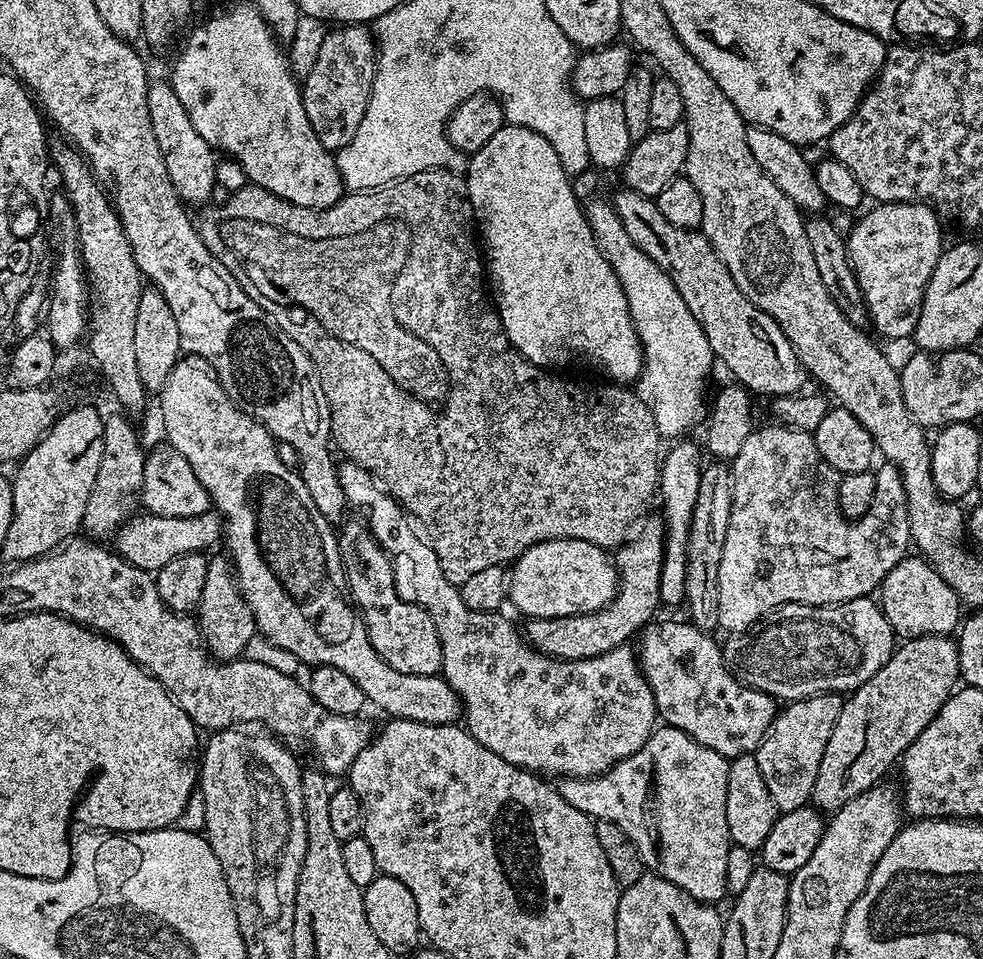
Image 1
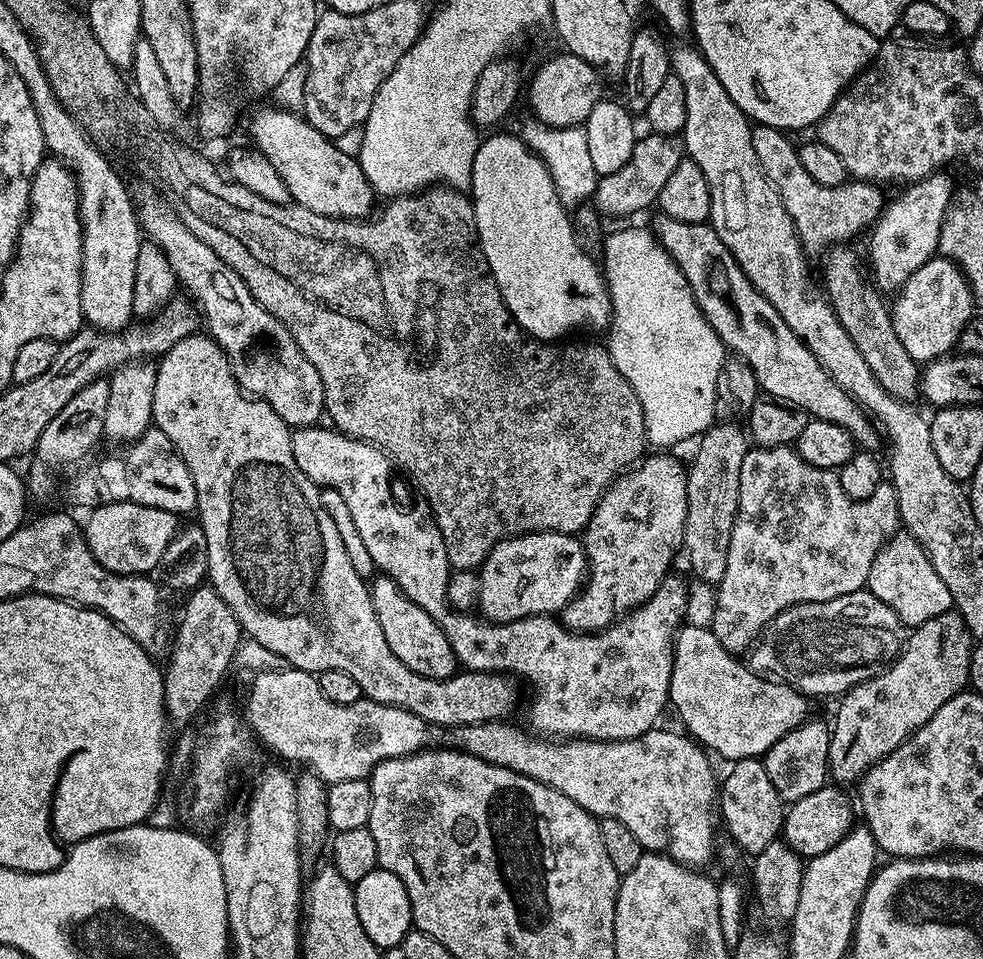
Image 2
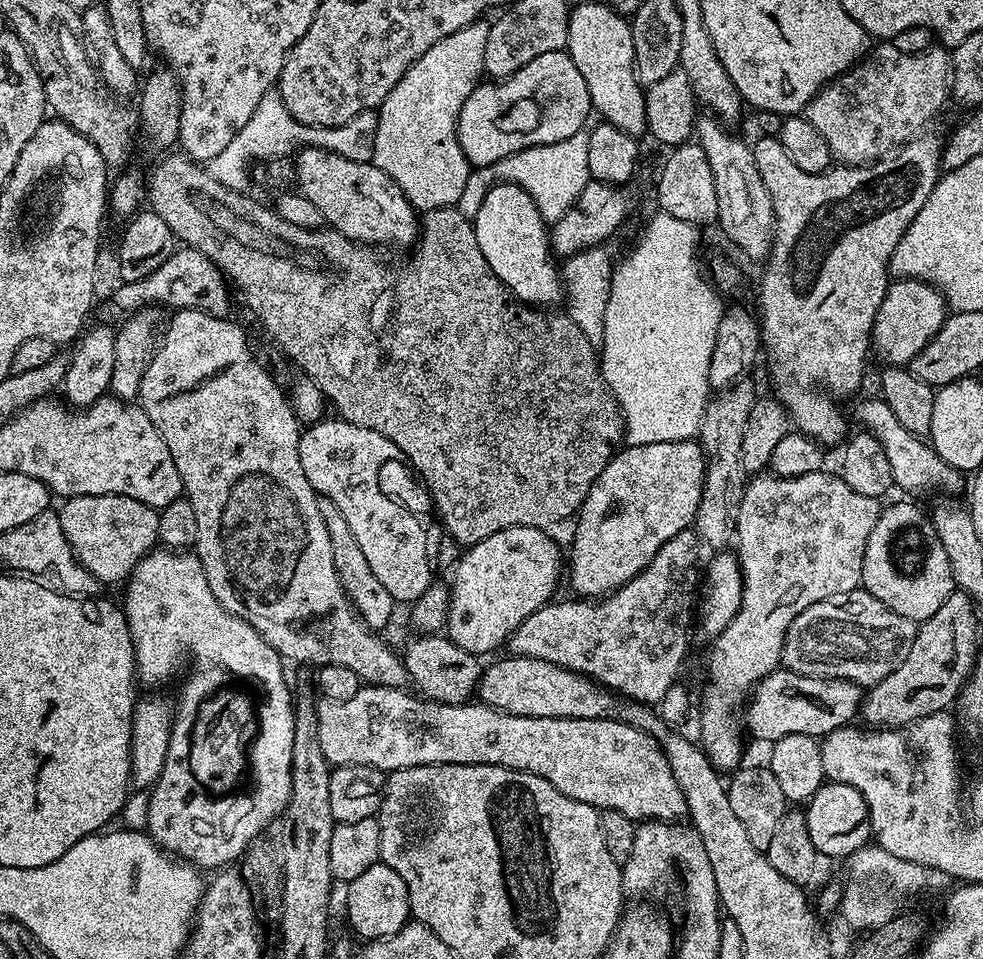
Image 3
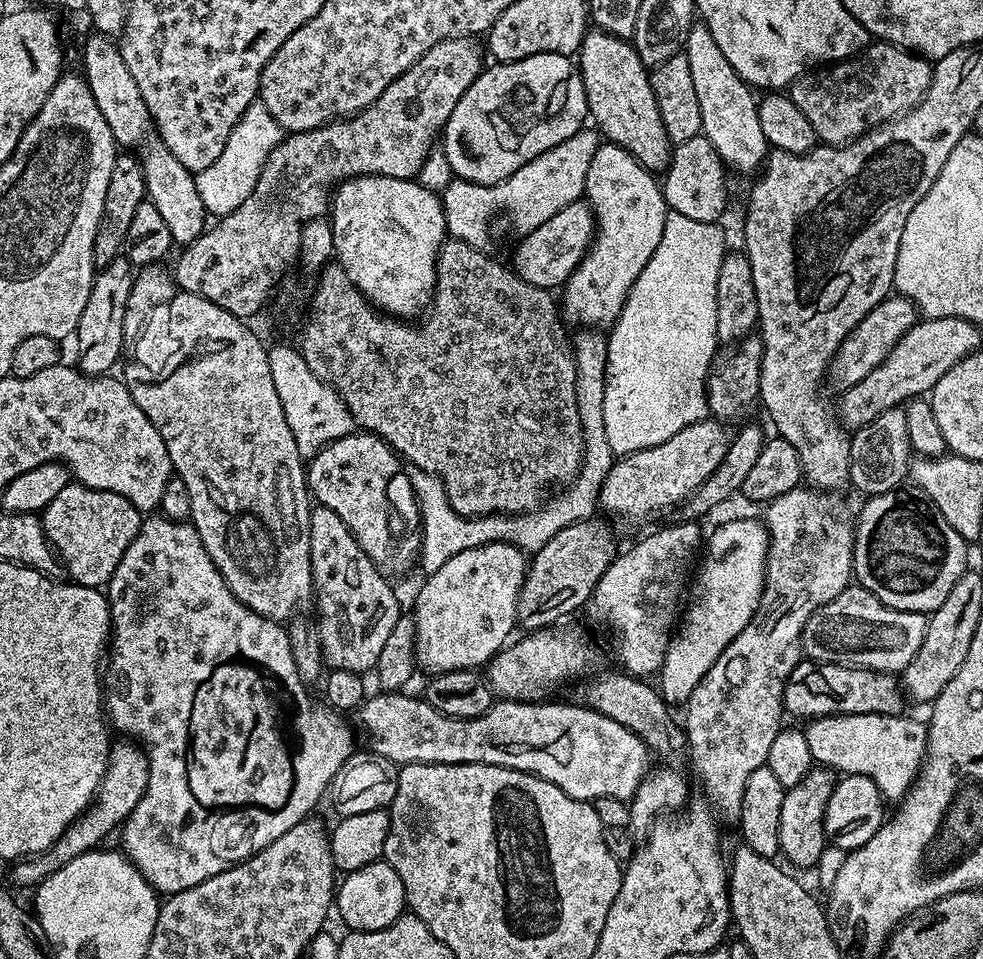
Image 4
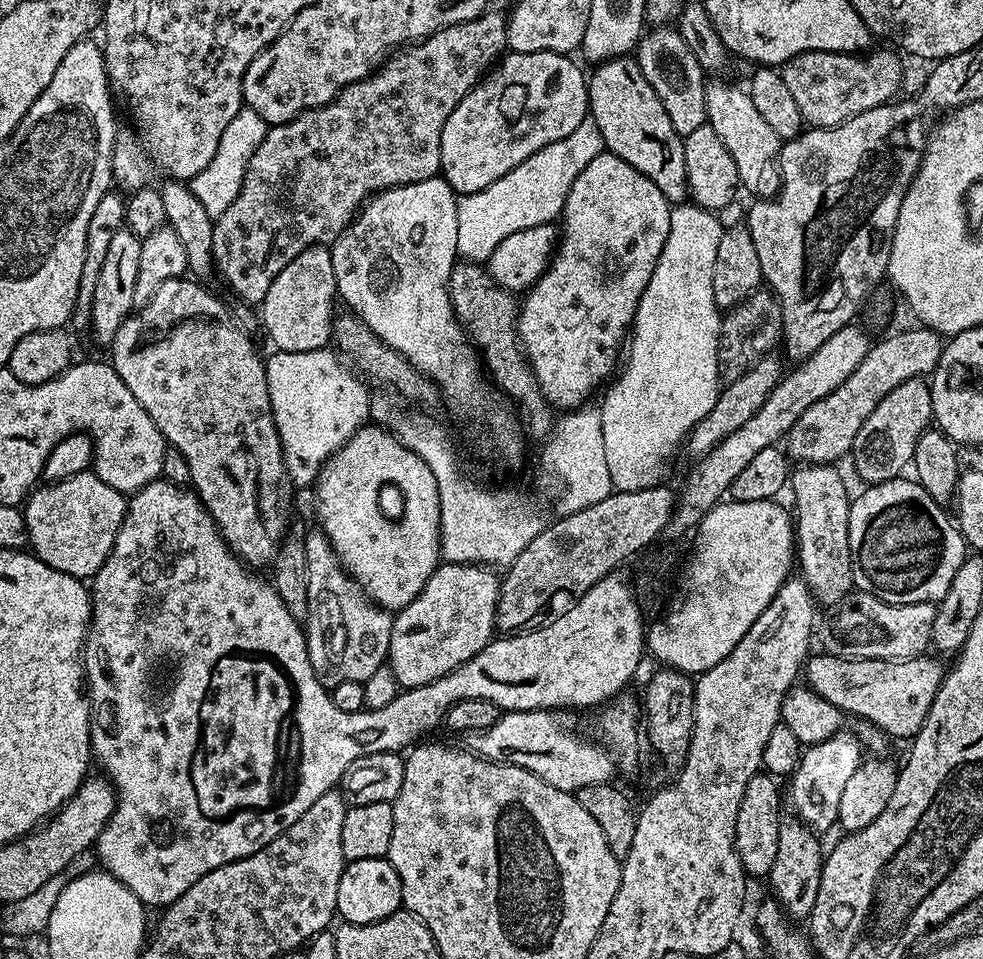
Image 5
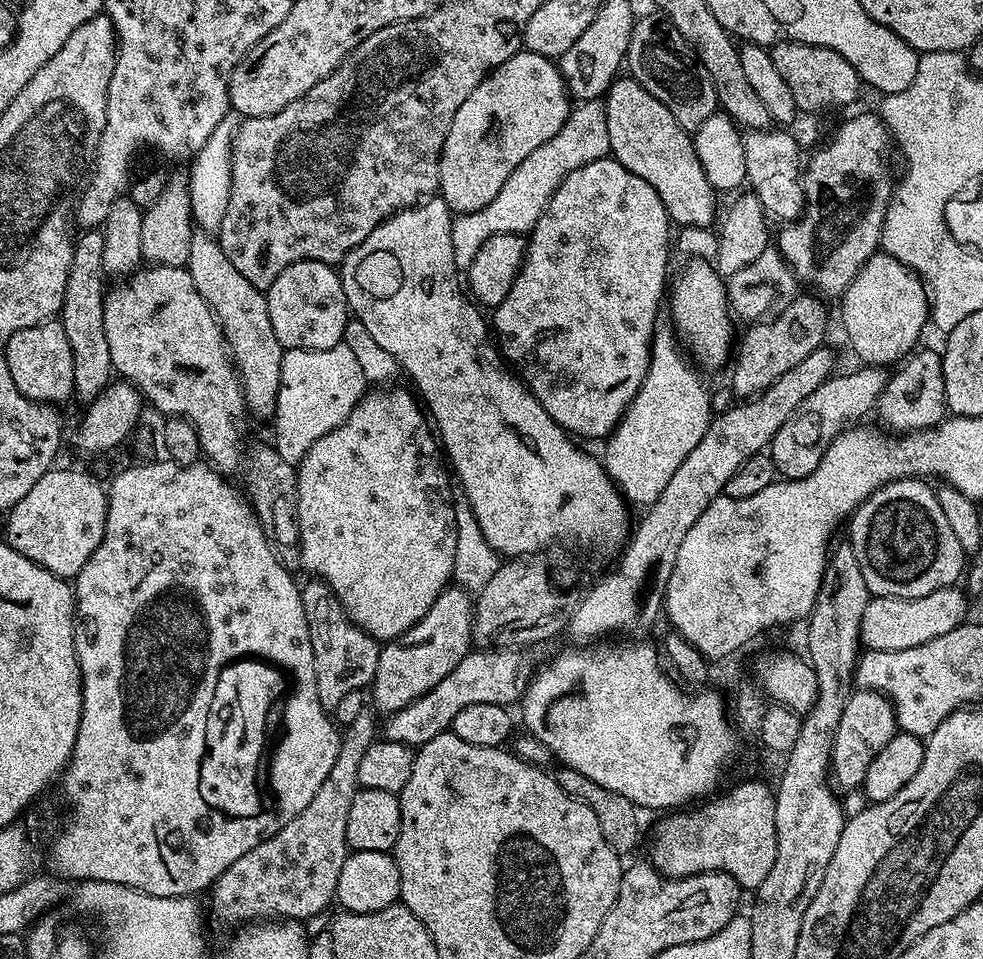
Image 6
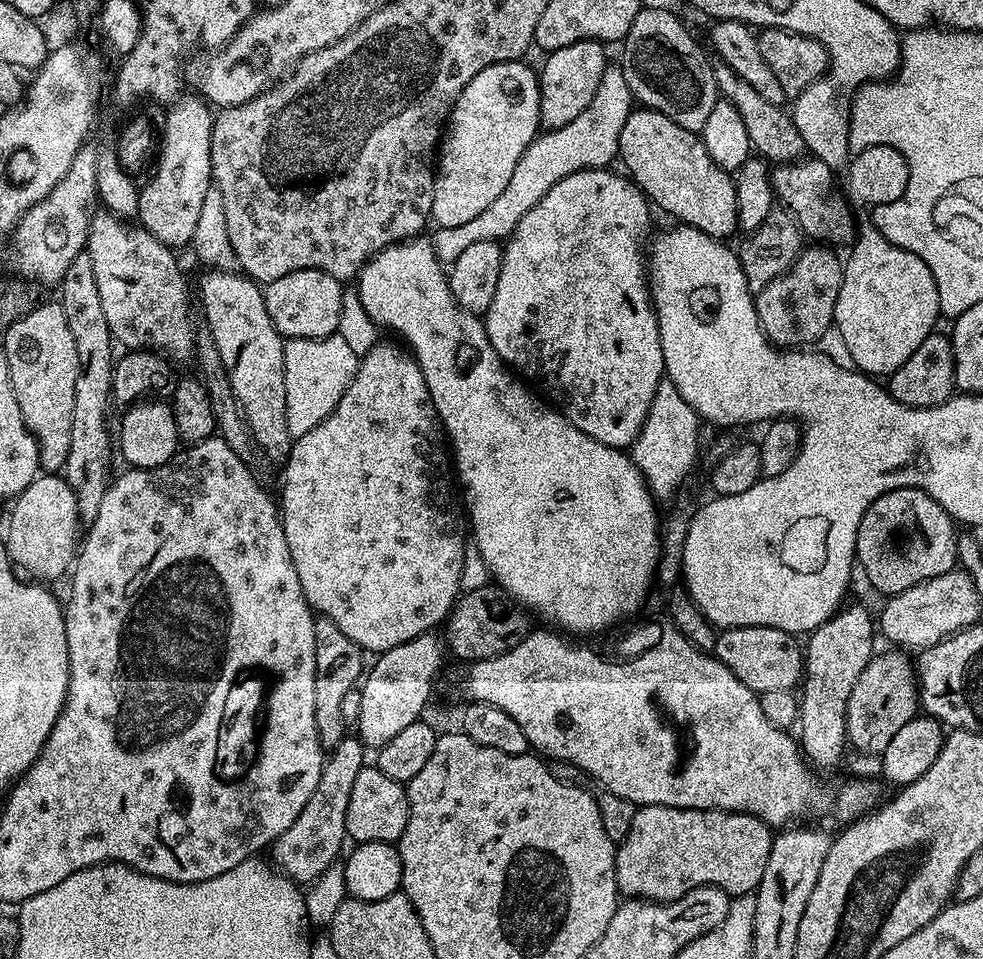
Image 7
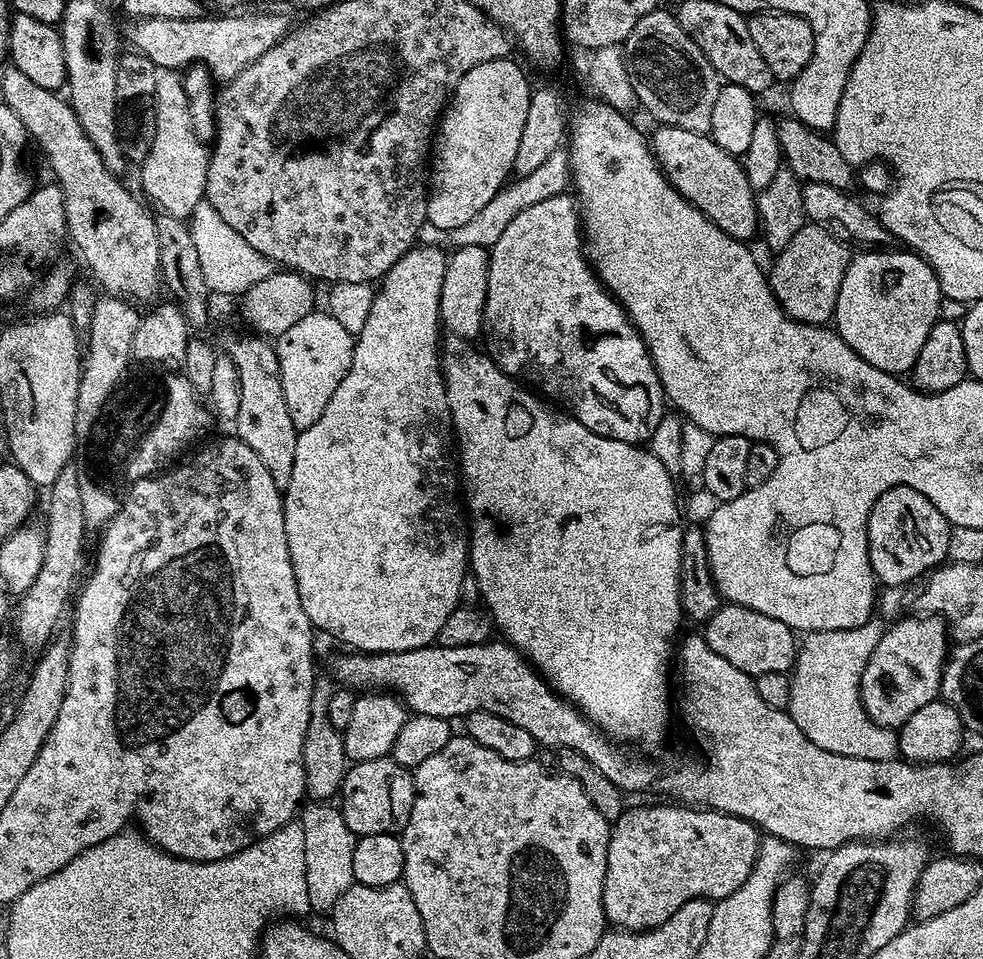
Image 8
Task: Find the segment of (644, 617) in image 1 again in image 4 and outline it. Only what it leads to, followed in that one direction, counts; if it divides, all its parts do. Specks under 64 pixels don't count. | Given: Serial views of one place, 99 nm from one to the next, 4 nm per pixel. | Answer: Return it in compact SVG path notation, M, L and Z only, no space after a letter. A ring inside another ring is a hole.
M705 418L678 430L674 438L666 438L653 448L643 448L615 461L602 482L599 507L612 516L617 516L624 524L644 524L655 518L659 512L668 512L684 503L688 495L726 458L732 445L733 429L727 423L715 418Z

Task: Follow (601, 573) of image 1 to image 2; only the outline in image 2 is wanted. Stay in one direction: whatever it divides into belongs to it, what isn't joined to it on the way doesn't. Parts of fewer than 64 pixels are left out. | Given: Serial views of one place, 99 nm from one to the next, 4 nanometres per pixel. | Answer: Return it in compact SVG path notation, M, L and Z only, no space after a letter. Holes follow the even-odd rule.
M525 532L522 536L510 536L507 540L498 542L494 546L494 550L490 550L490 554L484 559L484 563L478 569L478 579L476 581L476 602L478 612L485 620L492 621L493 624L505 624L511 620L518 618L526 618L527 616L547 616L549 614L559 614L580 591L586 579L586 561L584 558L584 545L575 535L566 532Z

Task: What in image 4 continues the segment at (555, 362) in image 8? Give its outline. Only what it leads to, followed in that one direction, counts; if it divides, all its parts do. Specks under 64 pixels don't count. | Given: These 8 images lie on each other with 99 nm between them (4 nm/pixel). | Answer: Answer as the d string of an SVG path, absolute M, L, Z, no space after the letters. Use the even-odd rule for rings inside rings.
M601 142L598 150L594 150L594 159L590 162L590 170L586 170L586 186L584 196L592 206L596 215L596 234L592 237L592 246L582 258L582 262L570 274L562 289L562 316L565 321L580 326L595 326L600 330L611 329L622 314L622 306L634 286L638 282L638 274L650 262L654 250L658 250L658 242L662 242L662 230L666 226L669 214L668 203L664 200L661 181L647 168L643 168L622 146Z

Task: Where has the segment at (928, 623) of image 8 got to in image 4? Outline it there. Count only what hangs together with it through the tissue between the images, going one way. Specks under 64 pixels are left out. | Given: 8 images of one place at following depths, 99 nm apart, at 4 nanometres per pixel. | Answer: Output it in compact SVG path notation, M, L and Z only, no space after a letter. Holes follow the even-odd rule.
M816 766L806 774L806 778L802 778L802 782L798 782L798 786L785 791L782 798L782 818L778 818L779 855L785 856L793 864L793 869L812 868L824 856L826 802L830 802L830 794L836 781L837 777L829 769Z

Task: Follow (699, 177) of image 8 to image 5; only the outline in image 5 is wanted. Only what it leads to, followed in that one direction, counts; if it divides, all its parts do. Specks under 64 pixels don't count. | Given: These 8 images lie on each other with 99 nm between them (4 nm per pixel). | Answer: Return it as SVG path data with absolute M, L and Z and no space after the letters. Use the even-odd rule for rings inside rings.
M631 55L615 56L593 68L587 77L588 110L602 134L605 149L646 174L669 202L683 201L688 196L684 137L674 130L662 98L654 94L654 86L646 82L638 62Z

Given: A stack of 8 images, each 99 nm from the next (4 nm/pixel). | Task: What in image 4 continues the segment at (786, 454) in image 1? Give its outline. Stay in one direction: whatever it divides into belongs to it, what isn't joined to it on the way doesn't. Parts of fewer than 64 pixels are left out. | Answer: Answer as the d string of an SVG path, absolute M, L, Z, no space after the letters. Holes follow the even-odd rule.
M801 486L795 488L794 490L790 490L786 494L782 494L778 498L774 498L773 500L769 500L766 507L763 509L764 516L762 515L762 523L765 528L768 529L768 561L766 562L766 571L764 572L764 593L762 594L762 598L760 599L760 605L758 606L758 610L754 614L754 618L752 621L746 626L746 630L742 630L742 634L738 634L738 638L734 638L734 642L730 642L730 646L726 646L726 650L722 650L722 654L718 658L718 662L714 662L714 666L710 666L710 670L706 670L706 674L702 678L702 682L698 682L698 686L694 686L694 694L690 694L690 698L688 699L688 703L686 705L686 711L688 713L685 714L684 720L682 716L682 727L686 733L686 744L687 747L690 749L690 756L692 752L692 768L696 771L696 776L700 779L700 784L704 787L704 792L708 795L708 800L710 803L713 804L714 807L717 808L718 811L724 812L724 816L728 820L732 820L732 822L739 821L740 812L744 809L744 793L746 792L746 778L750 778L750 774L754 774L754 770L758 770L759 768L765 767L768 762L768 755L770 754L770 745L774 742L774 738L780 732L782 727L782 721L780 721L780 716L783 717L785 715L784 710L784 683L788 681L790 678L790 674L796 669L796 665L800 663L802 659L802 649L800 647L800 635L802 634L802 630L804 629L804 624L809 620L810 617L815 614L818 609L822 606L826 606L826 602L830 602L834 598L838 598L838 594L842 594L842 590L846 590L849 586L853 583L854 580L854 573L852 570L852 555L854 554L854 542L856 541L856 526L854 523L854 516L853 513L848 513L848 508L846 505L843 504L842 501L839 500L839 495L833 494L831 491L828 490L817 490L811 486Z

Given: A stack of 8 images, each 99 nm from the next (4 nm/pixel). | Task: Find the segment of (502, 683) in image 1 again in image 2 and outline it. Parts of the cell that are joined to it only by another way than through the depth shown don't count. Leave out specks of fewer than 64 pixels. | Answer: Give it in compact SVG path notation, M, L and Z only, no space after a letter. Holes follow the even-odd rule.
M331 426L320 427L298 428L293 431L292 449L294 450L294 462L298 462L298 470L302 470L302 474L306 474L306 478L310 478L310 482L314 482L320 488L333 488L338 490L338 494L342 494L342 499L346 501L346 506L350 506L350 514L354 517L354 527L358 529L358 534L362 537L364 545L366 545L366 550L376 567L376 572L390 577L404 591L404 596L410 598L410 602L422 606L422 610L426 610L426 614L430 614L430 618L434 618L438 622L442 634L446 634L446 642L450 642L450 650L454 650L457 665L461 669L470 672L503 672L513 678L519 678L521 681L529 680L532 683L532 705L528 708L529 725L527 724L527 727L533 733L545 738L559 738L562 740L571 740L573 738L581 740L629 740L630 738L638 738L642 734L646 734L651 728L657 727L659 720L656 719L663 714L664 707L667 709L670 704L668 691L670 690L670 674L672 673L672 655L676 645L676 635L679 634L682 625L685 623L684 615L688 612L688 584L682 577L675 576L675 574L665 576L664 581L658 586L658 590L654 590L654 594L647 602L635 608L633 612L629 612L627 616L623 616L622 619L615 620L612 625L608 628L603 628L601 632L572 632L564 627L559 619L552 614L547 616L527 616L526 618L511 620L505 624L493 624L492 621L485 620L479 615L455 611L448 602L450 565L446 554L446 542L442 542L440 532L430 530L430 528L428 532L427 526L414 513L407 512L392 497L392 484L388 481L388 468L390 469L388 453L382 448L375 448L374 445L367 444L364 440L356 440L344 432L338 432Z

